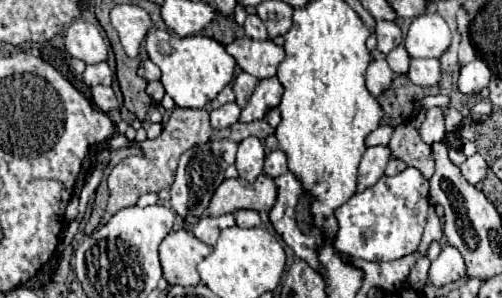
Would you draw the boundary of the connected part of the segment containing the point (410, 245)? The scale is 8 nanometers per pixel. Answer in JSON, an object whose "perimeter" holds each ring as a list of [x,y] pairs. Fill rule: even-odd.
{"perimeter":[[[407,168],[395,176],[381,176],[371,188],[353,194],[337,212],[339,232],[335,248],[351,258],[389,262],[415,252],[421,244],[429,210],[429,180],[417,170]]]}

